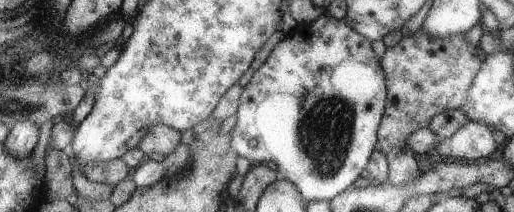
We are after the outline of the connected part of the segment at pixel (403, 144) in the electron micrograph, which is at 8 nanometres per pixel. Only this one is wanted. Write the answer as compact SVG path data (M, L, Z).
M418 29L403 37L393 47L387 47L382 57L387 73L387 108L378 128L379 150L389 161L387 182L398 185L419 176L419 164L408 139L415 131L427 127L435 116L447 110L459 109L466 102L475 75L484 63L465 38L466 33L450 37L434 37Z

